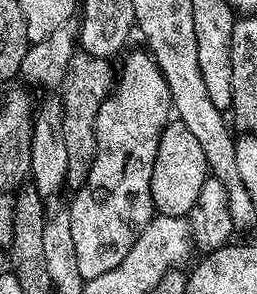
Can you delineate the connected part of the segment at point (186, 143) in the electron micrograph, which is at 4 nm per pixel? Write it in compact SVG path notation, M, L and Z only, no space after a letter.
M179 121L167 123L156 149L156 165L152 165L150 188L155 212L168 217L189 216L192 205L196 205L196 196L209 175L208 162L205 161L204 152L191 130Z

